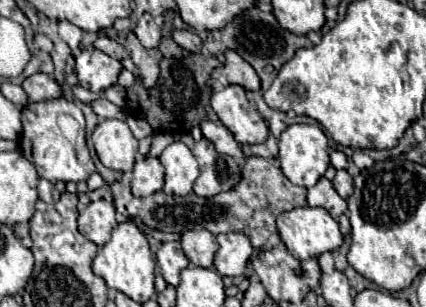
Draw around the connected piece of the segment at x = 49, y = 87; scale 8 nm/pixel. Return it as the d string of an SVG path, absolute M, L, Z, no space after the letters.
M34 73L34 75L30 75L28 79L24 79L22 87L28 93L30 103L44 101L44 99L54 99L54 97L62 97L60 85L50 75L46 75L46 73Z

